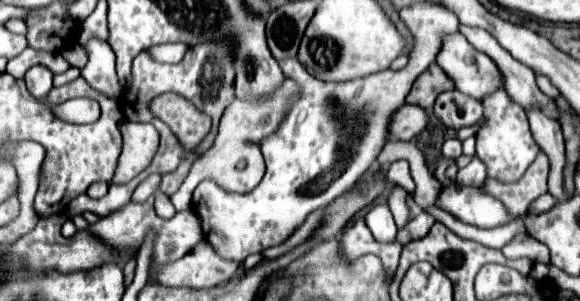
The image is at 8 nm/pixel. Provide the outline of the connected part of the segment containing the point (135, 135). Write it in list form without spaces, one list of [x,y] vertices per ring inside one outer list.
[[[124,120],[120,124],[120,132],[124,138],[124,148],[118,160],[118,172],[112,180],[118,184],[132,180],[151,164],[160,141],[158,130],[152,124]]]

